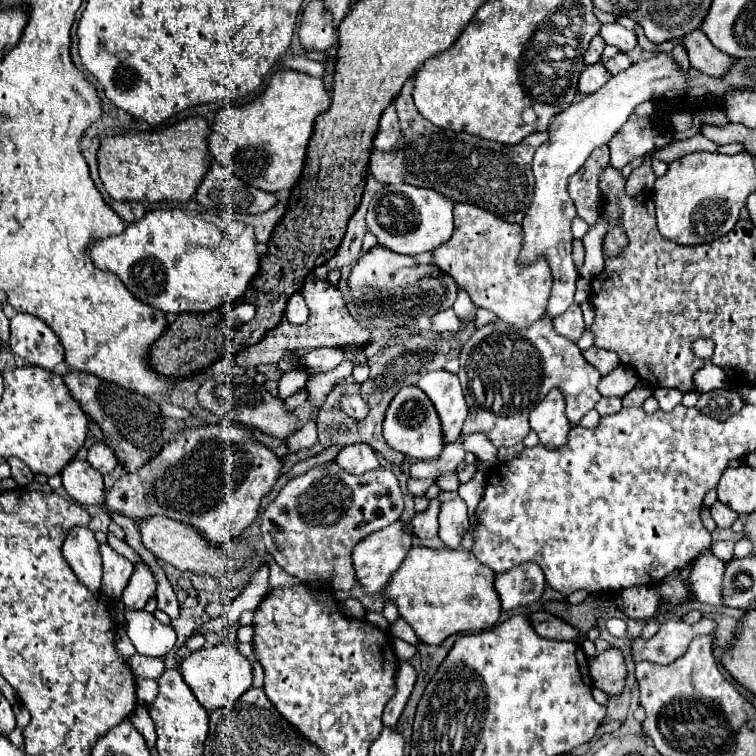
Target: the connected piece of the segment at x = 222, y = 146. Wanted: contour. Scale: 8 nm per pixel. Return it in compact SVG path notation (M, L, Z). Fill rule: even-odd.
M282 68L270 76L266 90L260 96L256 96L252 102L242 106L228 106L218 112L212 124L212 132L208 136L208 150L222 166L226 166L230 172L234 172L240 180L244 180L250 186L256 186L266 192L292 188L302 176L306 146L312 136L316 116L320 112L326 112L328 108L330 108L330 96L324 88L322 78L314 78L298 70Z

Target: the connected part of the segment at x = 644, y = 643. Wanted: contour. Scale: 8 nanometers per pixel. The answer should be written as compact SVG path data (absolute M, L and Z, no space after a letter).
M702 618L696 624L686 624L682 620L666 620L658 634L650 640L644 640L642 636L632 638L632 660L634 664L648 660L654 664L672 664L676 658L684 656L688 650L688 644L694 636L700 634L712 634L716 628L714 620Z

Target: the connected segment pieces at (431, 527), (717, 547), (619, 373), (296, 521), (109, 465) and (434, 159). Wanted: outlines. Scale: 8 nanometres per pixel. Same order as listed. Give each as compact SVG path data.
M434 498L430 500L426 512L418 512L412 518L412 530L418 538L434 538L438 534L438 510L440 510L440 502Z
M714 542L712 544L712 552L714 556L718 556L722 562L730 562L732 558L732 550L734 550L734 542Z
M620 364L610 374L600 378L598 390L602 392L602 396L618 396L618 398L622 398L638 382L640 382L640 378L636 376L636 372L632 372L632 368L624 368L624 364Z
M332 462L326 466L316 466L310 472L288 480L286 486L280 490L280 494L262 510L260 530L266 550L274 556L280 568L284 568L288 574L294 574L310 590L336 592L336 590L350 590L358 582L352 564L352 548L358 544L358 540L368 536L368 532L376 532L392 524L392 520L398 520L402 510L404 510L404 498L392 470L380 466L378 470L354 476L340 470Z
M96 442L90 450L88 450L88 462L102 474L112 472L118 466L118 460L114 456L114 452L104 444L104 442Z
M412 78L402 86L396 98L400 114L400 140L390 152L374 150L370 156L370 174L384 184L406 182L412 186L432 188L454 202L472 202L508 222L522 222L528 204L532 202L532 158L538 146L548 140L548 132L536 132L522 142L510 146L492 140L482 140L464 132L446 132L420 116L412 102Z

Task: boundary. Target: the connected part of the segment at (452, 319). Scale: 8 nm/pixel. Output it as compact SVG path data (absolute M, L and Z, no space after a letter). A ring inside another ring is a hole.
M442 310L442 312L438 312L438 314L430 316L430 322L432 322L432 330L434 332L446 332L446 330L460 332L460 320L454 314L454 310Z

